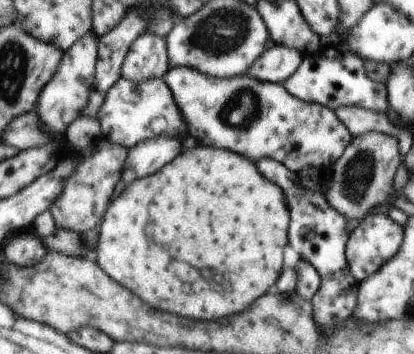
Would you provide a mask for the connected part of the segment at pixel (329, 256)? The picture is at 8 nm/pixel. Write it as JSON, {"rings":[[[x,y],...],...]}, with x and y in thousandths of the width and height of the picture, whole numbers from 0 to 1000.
{"rings":[[[635,446],[614,458],[623,483],[655,514],[671,511],[696,573],[700,596],[700,636],[696,636],[696,686],[708,698],[729,734],[739,734],[771,777],[771,811],[754,831],[758,907],[783,924],[792,941],[797,918],[845,895],[860,862],[860,822],[865,797],[845,771],[833,723],[841,667],[831,647],[836,616],[800,588],[778,542],[729,523],[722,494],[700,483],[688,466],[652,446]]]}

